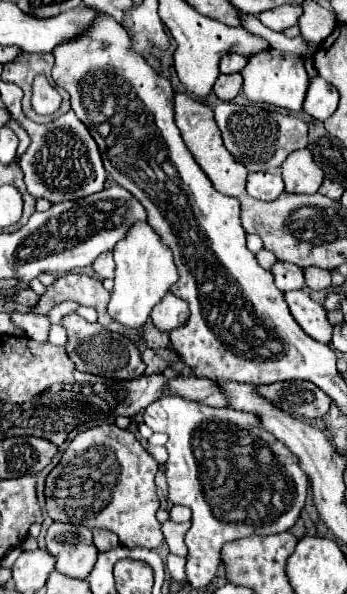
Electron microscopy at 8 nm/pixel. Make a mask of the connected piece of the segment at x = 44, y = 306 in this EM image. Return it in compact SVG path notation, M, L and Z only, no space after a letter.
M63 274L57 278L55 284L47 288L47 292L41 296L39 304L33 308L35 314L47 314L55 304L63 300L77 300L83 306L93 306L99 314L99 324L111 332L121 332L135 340L141 330L129 330L121 328L109 314L107 314L107 302L109 292L101 286L101 280L87 276L87 274Z

